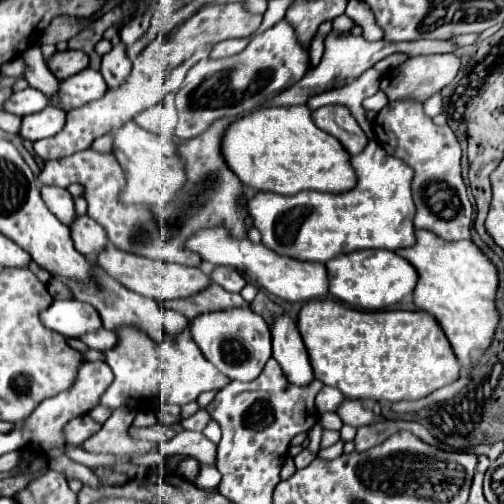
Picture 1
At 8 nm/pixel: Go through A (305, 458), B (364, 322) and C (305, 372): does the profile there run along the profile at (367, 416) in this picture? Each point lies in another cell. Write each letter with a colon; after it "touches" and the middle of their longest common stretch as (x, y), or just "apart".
A: apart
B: touches (356, 399)
C: apart

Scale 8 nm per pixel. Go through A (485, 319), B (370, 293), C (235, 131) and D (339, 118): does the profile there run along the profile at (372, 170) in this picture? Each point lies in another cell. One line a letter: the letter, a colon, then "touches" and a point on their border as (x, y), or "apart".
A: touches (411, 245)
B: touches (358, 250)
C: touches (318, 190)
D: touches (360, 150)

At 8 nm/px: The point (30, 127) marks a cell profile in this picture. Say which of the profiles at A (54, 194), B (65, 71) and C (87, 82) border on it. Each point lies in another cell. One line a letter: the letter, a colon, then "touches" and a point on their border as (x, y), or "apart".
A: apart
B: apart
C: touches (58, 107)

